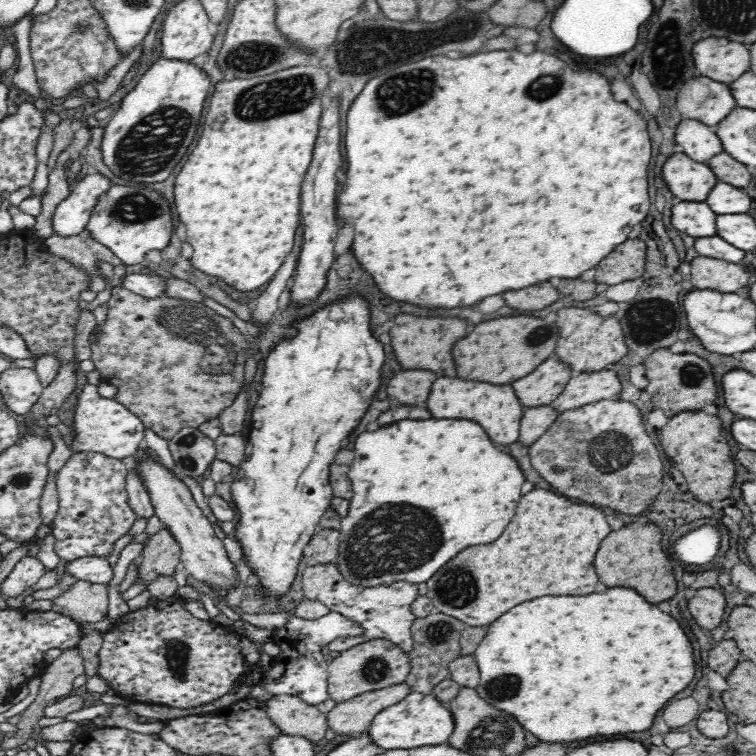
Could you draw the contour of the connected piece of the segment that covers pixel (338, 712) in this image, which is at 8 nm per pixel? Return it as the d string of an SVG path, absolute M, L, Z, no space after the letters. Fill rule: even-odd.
M404 682L365 693L332 708L327 713L327 728L350 738L364 733L382 710L401 702L411 692Z

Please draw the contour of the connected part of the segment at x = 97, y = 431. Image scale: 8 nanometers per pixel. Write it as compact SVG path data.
M92 380L83 388L80 401L72 412L70 428L74 431L74 439L69 448L74 452L99 452L117 459L132 456L142 446L145 428L142 421L124 405L114 398L103 398L98 394L97 381Z

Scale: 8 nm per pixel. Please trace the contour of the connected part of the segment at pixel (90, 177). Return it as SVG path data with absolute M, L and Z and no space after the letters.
M89 170L80 174L79 180L72 186L70 195L55 208L52 229L59 238L76 236L86 230L90 210L98 198L112 187L110 180L102 174Z

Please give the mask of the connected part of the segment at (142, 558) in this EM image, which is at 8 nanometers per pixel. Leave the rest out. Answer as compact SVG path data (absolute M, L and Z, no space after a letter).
M164 528L147 540L138 556L137 576L134 583L143 586L143 590L159 576L174 576L181 569L181 548Z

